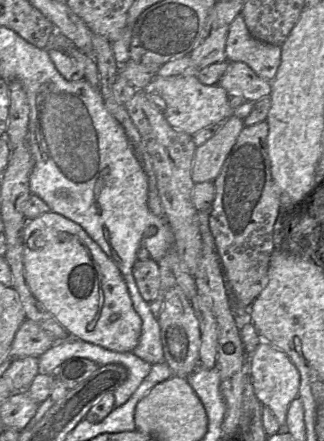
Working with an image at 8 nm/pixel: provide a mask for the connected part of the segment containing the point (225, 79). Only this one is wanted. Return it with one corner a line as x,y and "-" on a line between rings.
230,62
217,84
226,91
240,91
249,102
256,102
271,93
271,82
260,78
243,62

